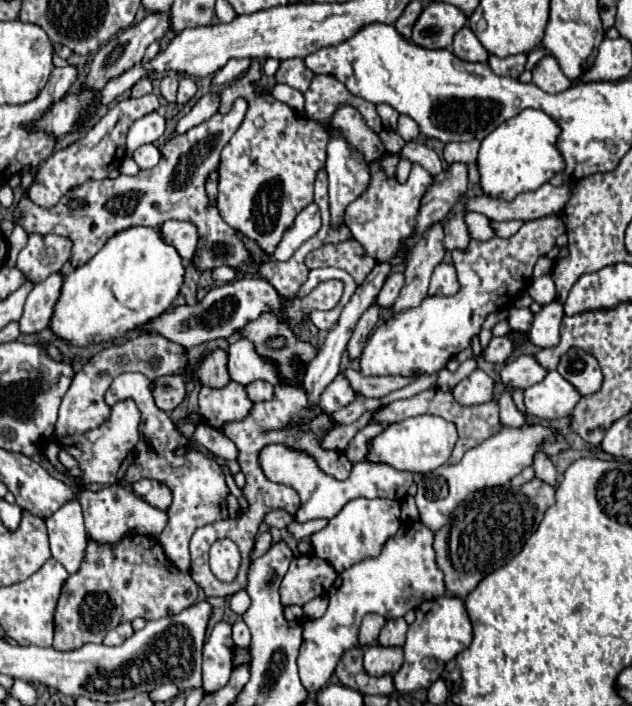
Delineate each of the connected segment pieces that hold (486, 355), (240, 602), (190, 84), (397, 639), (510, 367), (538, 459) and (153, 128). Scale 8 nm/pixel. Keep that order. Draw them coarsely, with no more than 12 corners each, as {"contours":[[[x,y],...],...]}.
{"contours":[[[492,337],[482,349],[488,363],[506,363],[514,347],[510,337]],[[244,589],[232,595],[230,609],[242,615],[250,607]],[[182,77],[178,85],[178,103],[184,105],[196,93],[196,83]],[[402,617],[386,621],[378,643],[402,647],[408,623]],[[532,355],[508,361],[500,371],[506,389],[528,389],[546,371]],[[546,453],[534,455],[532,467],[538,479],[556,485],[556,467]],[[156,111],[134,121],[126,153],[164,135],[166,119]]]}

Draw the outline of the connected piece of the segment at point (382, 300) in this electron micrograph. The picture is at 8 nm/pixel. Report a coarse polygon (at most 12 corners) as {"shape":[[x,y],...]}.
{"shape":[[400,271],[390,273],[386,279],[378,303],[388,309],[400,287],[404,285],[404,275]]}

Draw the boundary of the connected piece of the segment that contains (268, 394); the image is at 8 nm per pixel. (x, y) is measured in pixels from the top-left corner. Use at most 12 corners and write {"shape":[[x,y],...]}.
{"shape":[[250,383],[248,397],[254,403],[268,401],[274,395],[270,383]]}

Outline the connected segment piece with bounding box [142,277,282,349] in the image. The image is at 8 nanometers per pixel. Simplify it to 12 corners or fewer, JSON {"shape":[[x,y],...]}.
{"shape":[[260,277],[210,289],[142,329],[190,349],[232,337],[282,297]]}

